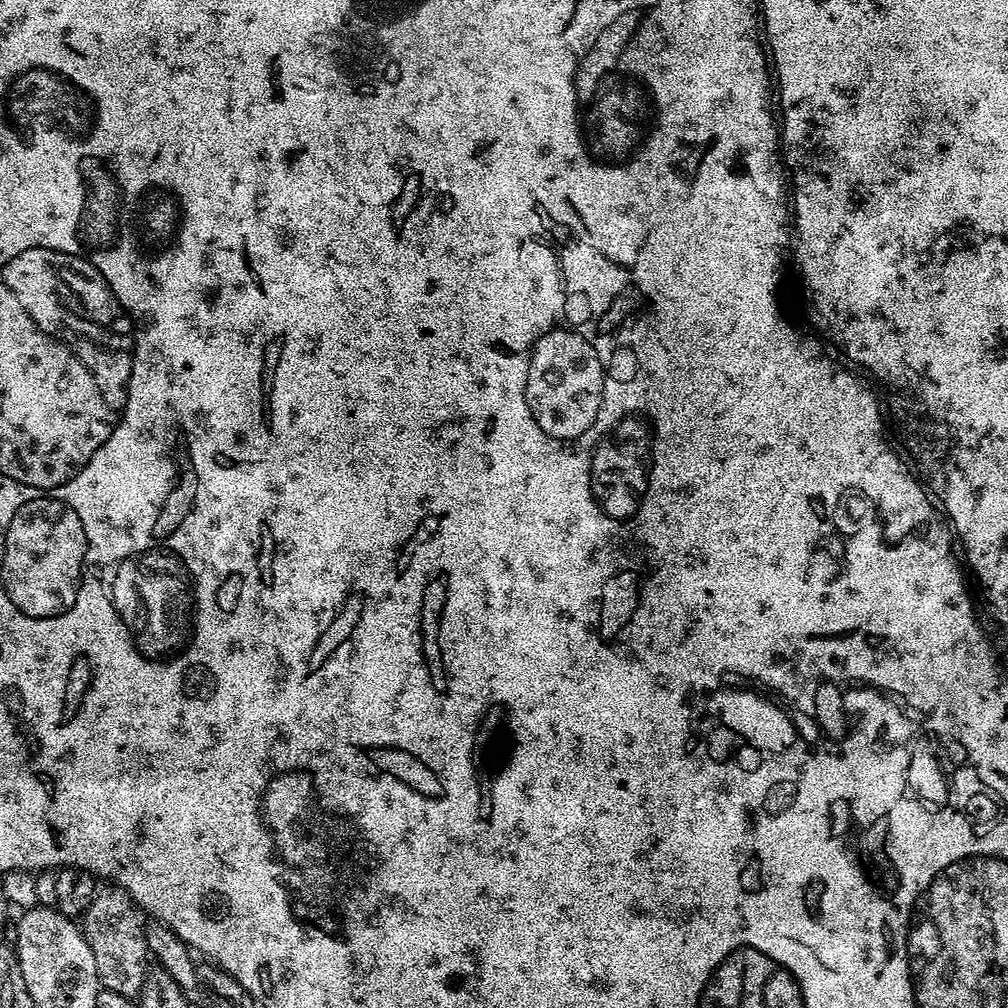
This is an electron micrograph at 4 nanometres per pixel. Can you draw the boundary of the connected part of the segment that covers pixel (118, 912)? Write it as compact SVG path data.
M119 886L97 891L92 904L82 917L82 931L94 954L101 989L123 996L139 997L144 977L150 967L150 953L144 939L145 921L136 903Z

